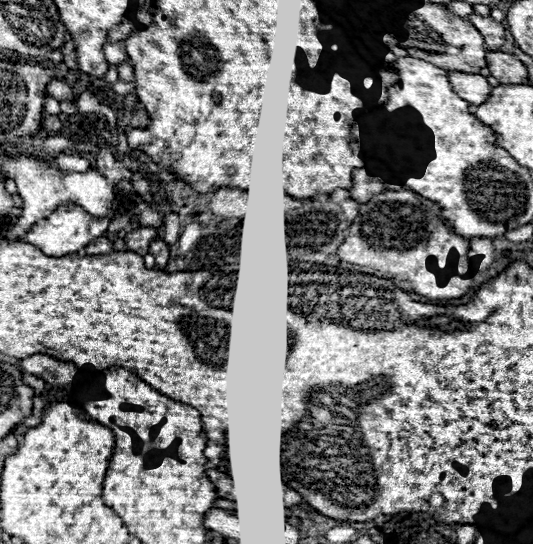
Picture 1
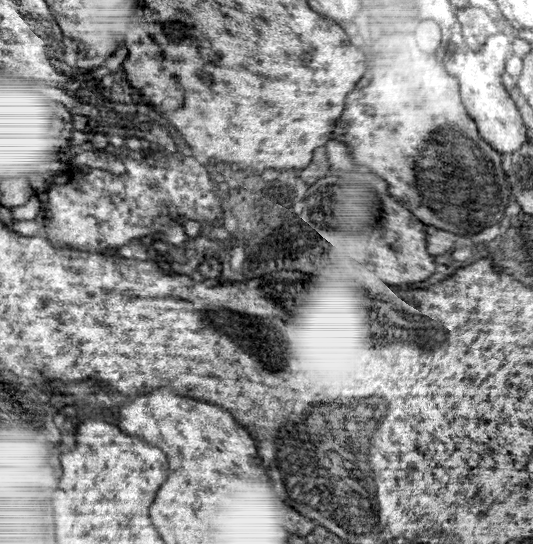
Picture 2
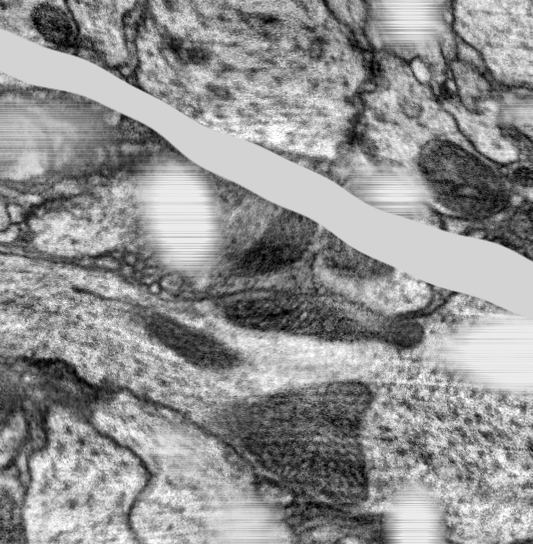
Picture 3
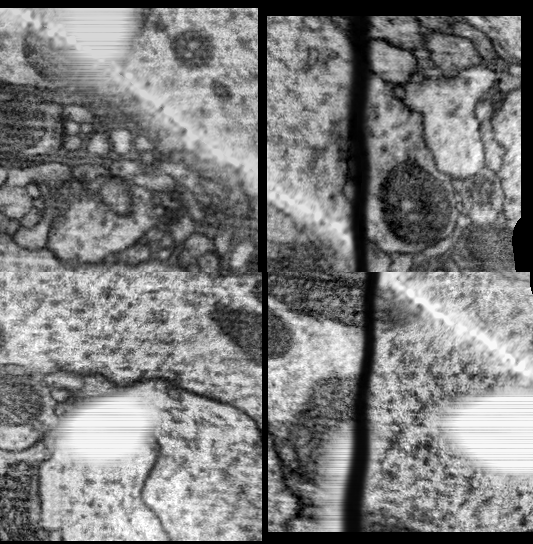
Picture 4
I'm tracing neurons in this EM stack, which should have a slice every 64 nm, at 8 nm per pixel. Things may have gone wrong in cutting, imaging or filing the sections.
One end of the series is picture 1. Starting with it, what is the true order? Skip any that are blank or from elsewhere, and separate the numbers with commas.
1, 4, 2, 3

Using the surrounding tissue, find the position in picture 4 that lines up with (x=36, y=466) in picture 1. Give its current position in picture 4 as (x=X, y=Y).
(x=68, y=469)

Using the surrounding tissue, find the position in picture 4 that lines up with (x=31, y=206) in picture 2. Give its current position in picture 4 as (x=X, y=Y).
(x=33, y=214)

